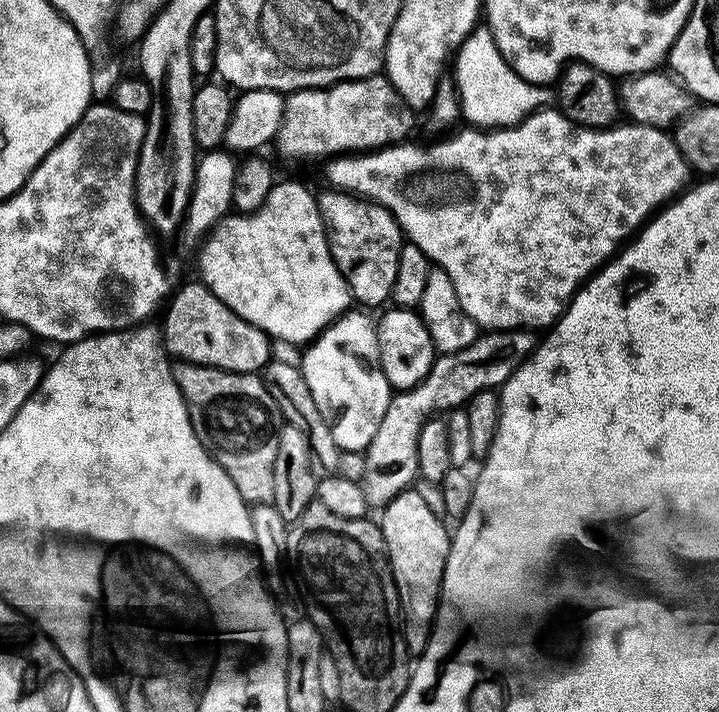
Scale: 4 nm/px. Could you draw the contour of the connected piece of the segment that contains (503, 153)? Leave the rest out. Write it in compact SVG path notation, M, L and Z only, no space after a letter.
M548 106L543 110L537 110L513 128L468 130L472 132L455 133L451 139L452 152L456 160L454 162L442 160L440 167L442 196L456 198L451 202L450 208L427 208L426 205L415 204L414 201L407 200L404 196L392 196L386 200L386 207L396 217L403 235L411 243L418 245L433 265L443 268L450 282L454 282L454 290L458 294L458 302L462 310L484 330L511 330L513 328L537 330L536 328L547 329L555 324L564 315L564 309L567 308L569 300L580 291L585 281L617 255L621 245L629 238L635 237L649 217L657 210L663 209L689 183L687 180L690 165L678 150L675 139L665 129L652 128L649 124L635 122L625 122L624 125L621 123L619 126L607 128L577 127L563 111L555 112L554 109L555 107Z

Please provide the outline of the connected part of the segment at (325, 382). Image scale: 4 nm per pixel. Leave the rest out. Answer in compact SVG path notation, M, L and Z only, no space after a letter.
M345 314L332 321L310 346L303 349L304 364L302 371L310 386L310 394L314 394L314 402L318 402L318 410L323 416L330 417L334 442L341 453L363 453L370 446L374 434L378 434L378 426L386 414L386 406L394 395L394 389L389 386L386 374L379 366L378 338L376 324L368 316L352 316Z

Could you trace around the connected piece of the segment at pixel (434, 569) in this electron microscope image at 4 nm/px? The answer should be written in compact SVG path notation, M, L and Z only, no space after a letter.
M416 491L400 492L398 498L383 508L384 520L379 521L386 538L388 561L392 563L392 577L400 595L404 641L412 654L423 652L428 644L436 609L440 607L440 587L444 581L450 543L449 529L444 529L435 510L428 505L427 498Z

